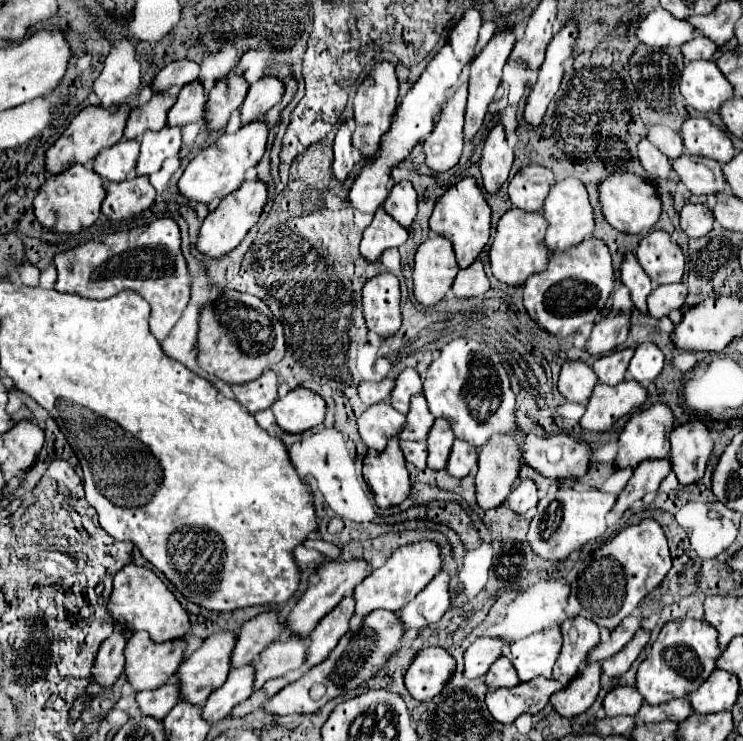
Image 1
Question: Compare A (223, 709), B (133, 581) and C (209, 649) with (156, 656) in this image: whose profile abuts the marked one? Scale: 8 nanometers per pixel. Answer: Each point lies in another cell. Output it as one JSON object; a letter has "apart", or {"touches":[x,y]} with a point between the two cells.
{"A":"apart","B":{"touches":[155,641]},"C":{"touches":[176,670]}}

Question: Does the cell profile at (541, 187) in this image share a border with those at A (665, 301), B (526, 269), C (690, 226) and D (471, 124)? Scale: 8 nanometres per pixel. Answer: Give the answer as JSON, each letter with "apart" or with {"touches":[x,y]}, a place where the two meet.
{"A":"apart","B":{"touches":[526,211]},"C":"apart","D":"apart"}

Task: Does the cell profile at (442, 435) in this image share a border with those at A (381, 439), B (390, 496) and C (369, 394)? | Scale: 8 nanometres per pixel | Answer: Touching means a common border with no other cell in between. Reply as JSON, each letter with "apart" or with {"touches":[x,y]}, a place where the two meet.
{"A":"apart","B":"apart","C":"apart"}

